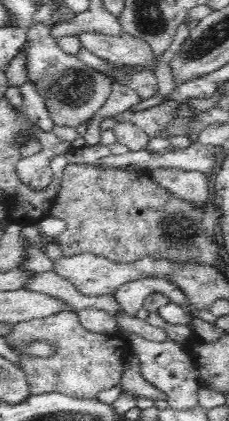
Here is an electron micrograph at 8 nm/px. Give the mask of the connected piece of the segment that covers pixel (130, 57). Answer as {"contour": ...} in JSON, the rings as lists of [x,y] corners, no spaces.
{"contour":[[[83,33],[76,36],[80,38],[82,47],[95,54],[99,61],[109,62],[110,64],[130,65],[131,67],[156,66],[154,51],[142,37],[132,36],[124,33],[122,36],[106,36],[104,34]]]}

